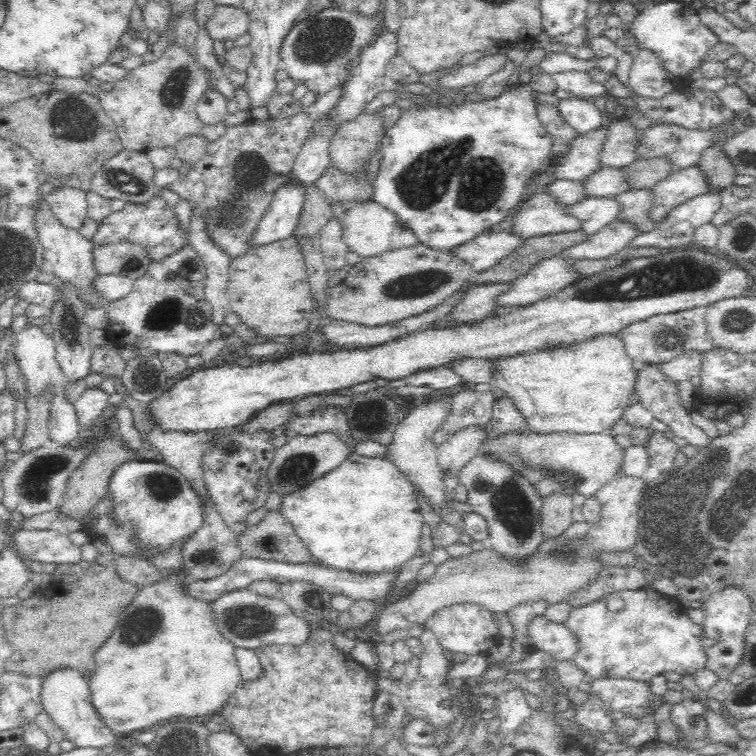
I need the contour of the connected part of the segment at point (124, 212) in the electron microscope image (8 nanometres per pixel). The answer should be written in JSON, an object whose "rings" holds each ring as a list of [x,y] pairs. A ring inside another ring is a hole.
{"rings":[[[156,198],[148,204],[128,202],[122,210],[110,213],[110,216],[104,220],[104,224],[99,226],[92,242],[98,246],[108,244],[108,242],[118,242],[124,238],[146,244],[156,262],[162,260],[164,256],[176,252],[184,244],[184,236],[180,231],[179,222],[174,218],[171,208],[162,198]]]}

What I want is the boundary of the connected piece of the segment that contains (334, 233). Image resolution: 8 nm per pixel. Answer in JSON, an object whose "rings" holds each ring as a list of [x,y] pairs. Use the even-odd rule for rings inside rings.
{"rings":[[[334,218],[326,224],[319,243],[326,269],[335,271],[347,264],[346,256],[350,249],[344,243],[343,229],[338,219]]]}

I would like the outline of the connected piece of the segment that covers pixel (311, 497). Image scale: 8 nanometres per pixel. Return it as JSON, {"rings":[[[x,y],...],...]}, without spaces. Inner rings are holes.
{"rings":[[[355,452],[308,486],[281,497],[279,512],[293,525],[295,533],[310,547],[314,557],[324,561],[325,565],[358,572],[395,569],[413,558],[419,549],[425,523],[417,490],[391,459]]]}

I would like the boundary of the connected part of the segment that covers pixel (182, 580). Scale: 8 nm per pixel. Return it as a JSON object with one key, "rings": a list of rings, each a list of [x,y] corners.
{"rings":[[[182,569],[164,571],[159,579],[139,588],[132,602],[123,608],[112,636],[96,652],[98,670],[90,679],[92,701],[100,716],[118,734],[133,737],[172,716],[217,715],[243,680],[235,655],[237,646],[218,629],[213,600],[192,593],[188,578]]]}

